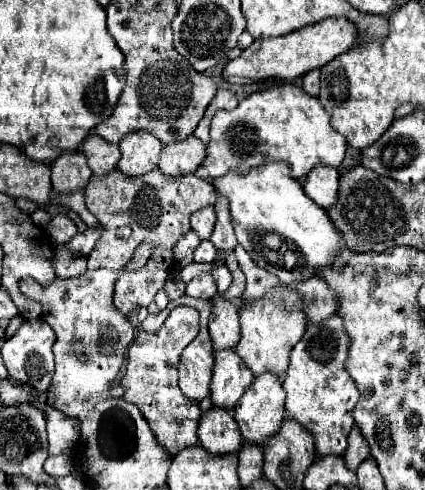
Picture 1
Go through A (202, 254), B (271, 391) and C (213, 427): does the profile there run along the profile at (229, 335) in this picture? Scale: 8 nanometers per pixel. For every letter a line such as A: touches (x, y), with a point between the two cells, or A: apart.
A: apart
B: apart
C: apart

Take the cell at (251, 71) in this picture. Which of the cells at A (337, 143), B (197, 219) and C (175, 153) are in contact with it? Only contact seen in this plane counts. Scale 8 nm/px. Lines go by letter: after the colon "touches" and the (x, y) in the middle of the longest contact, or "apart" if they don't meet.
A: touches (284, 82)
B: apart
C: apart

